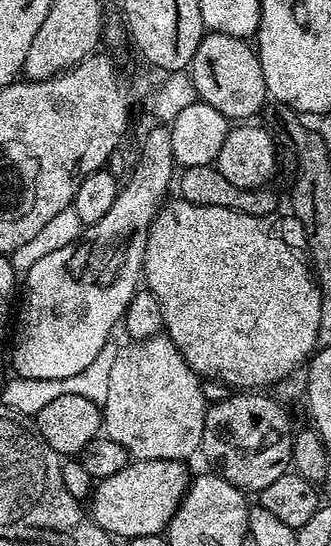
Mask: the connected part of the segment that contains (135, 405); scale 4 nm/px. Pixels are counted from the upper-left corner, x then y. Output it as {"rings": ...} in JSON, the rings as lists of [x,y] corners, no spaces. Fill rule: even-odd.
{"rings":[[[162,334],[160,336],[152,336],[146,340],[126,343],[126,348],[122,347],[118,351],[115,362],[111,365],[111,379],[107,382],[107,398],[103,405],[103,432],[106,437],[115,442],[119,442],[119,446],[123,446],[123,450],[127,450],[133,460],[179,460],[188,461],[188,456],[197,456],[201,447],[201,439],[203,438],[203,422],[205,421],[205,409],[207,407],[206,400],[201,389],[202,377],[191,370],[191,366],[187,366],[187,362],[183,358],[183,354],[179,354],[179,350],[175,346],[175,342],[171,342],[168,336]]]}

